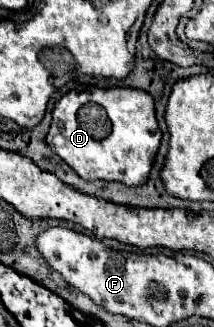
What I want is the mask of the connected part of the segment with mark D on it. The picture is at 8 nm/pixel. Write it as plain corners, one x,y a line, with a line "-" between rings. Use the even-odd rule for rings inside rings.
88,86
86,90
78,92
78,90
70,90
68,94
64,94
56,106
54,106
54,112
52,112
52,124
50,124
50,130
48,130
48,146
84,180
116,180
116,182
122,182
122,184
142,184
146,182
146,176
150,172
150,166
152,166
152,160
158,152
158,146
160,146
160,130
158,130
158,122
156,122
156,116
154,116
154,100
152,96
146,92
146,90
138,90
138,88
96,88
96,86

